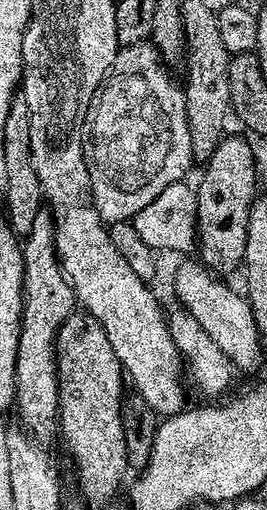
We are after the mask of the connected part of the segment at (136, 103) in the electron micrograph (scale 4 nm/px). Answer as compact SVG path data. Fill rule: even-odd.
M151 42L121 47L92 98L92 105L88 108L88 115L79 133L84 165L88 167L92 203L96 205L101 220L109 225L119 220L131 221L142 209L150 206L150 202L154 202L154 198L158 198L166 186L181 183L187 177L184 175L188 167L193 167L184 90L168 77L163 66L160 51Z

